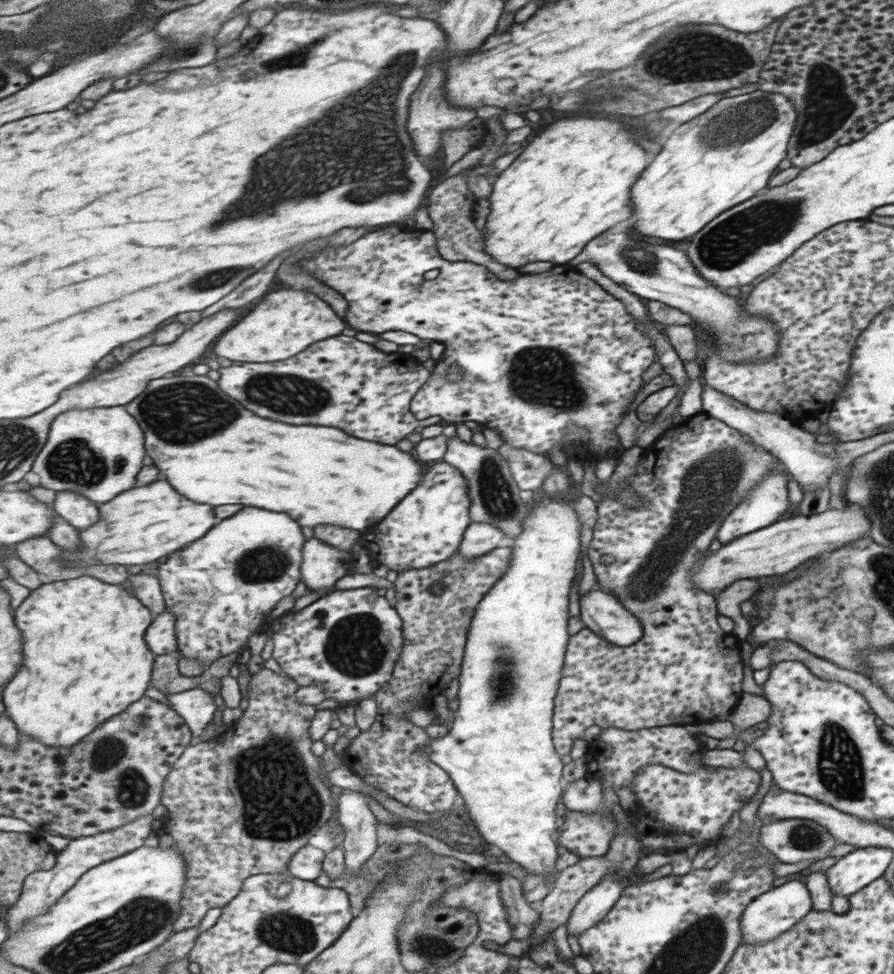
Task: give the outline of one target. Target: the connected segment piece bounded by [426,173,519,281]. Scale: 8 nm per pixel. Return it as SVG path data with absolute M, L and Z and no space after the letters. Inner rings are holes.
M457 173L439 181L427 197L426 211L433 223L431 232L436 238L436 249L441 258L449 262L472 262L484 266L495 278L499 280L510 281L511 278L519 278L515 270L501 266L491 260L484 251L484 238L482 233L473 225L473 207L476 206L477 198L467 186L466 176L463 173Z

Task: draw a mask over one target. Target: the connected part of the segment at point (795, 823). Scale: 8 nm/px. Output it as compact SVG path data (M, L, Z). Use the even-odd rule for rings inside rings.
M801 818L778 819L773 823L767 821L760 828L758 837L761 848L766 848L779 862L785 864L827 858L827 854L840 843L823 825L817 824L814 820Z

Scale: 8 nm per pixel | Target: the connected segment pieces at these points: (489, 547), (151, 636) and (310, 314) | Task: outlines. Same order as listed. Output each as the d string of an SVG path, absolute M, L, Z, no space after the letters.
M473 522L465 529L461 546L455 554L464 559L472 559L487 554L497 548L499 541L505 537L502 530L493 524Z
M165 611L156 616L154 624L148 628L146 639L157 656L167 653L177 654L179 644L176 625L175 614Z
M277 290L267 294L265 300L254 306L231 332L223 334L215 354L235 362L279 362L297 356L305 348L325 338L343 334L347 322L335 314L335 310L319 296L305 290Z

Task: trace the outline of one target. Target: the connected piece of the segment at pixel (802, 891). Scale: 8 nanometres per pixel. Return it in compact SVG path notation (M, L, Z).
M791 879L771 888L771 892L759 895L759 900L747 908L747 916L743 916L743 944L763 944L777 939L782 932L789 931L798 920L805 918L812 910L809 890L800 881Z

